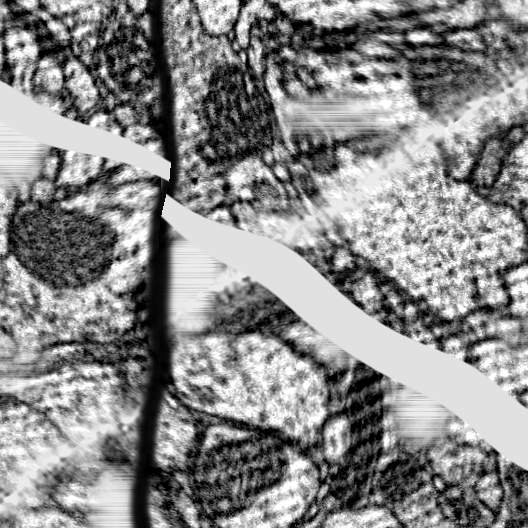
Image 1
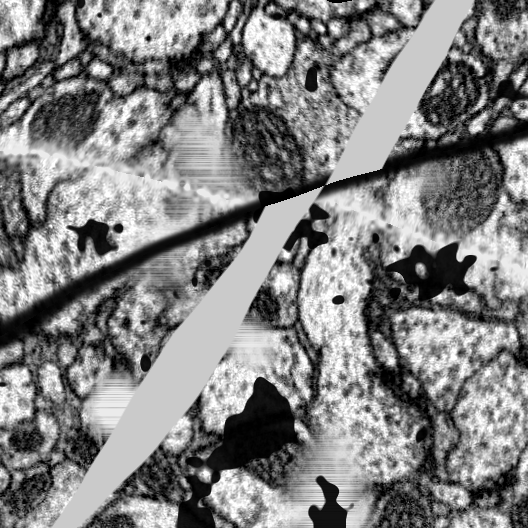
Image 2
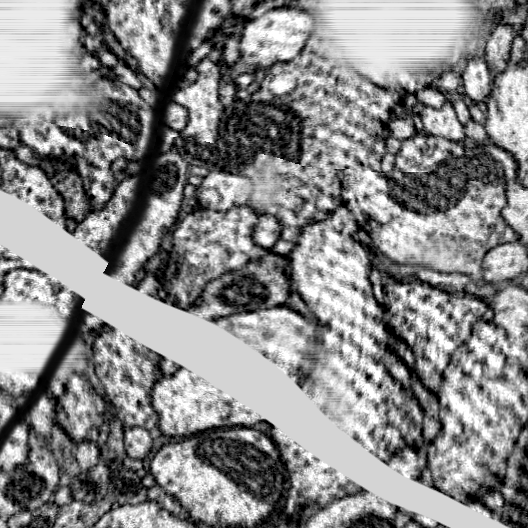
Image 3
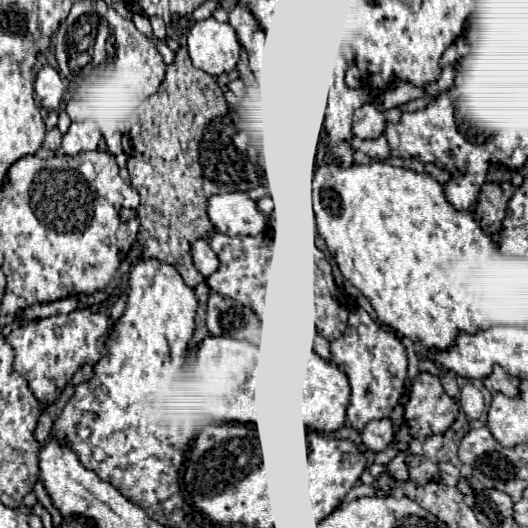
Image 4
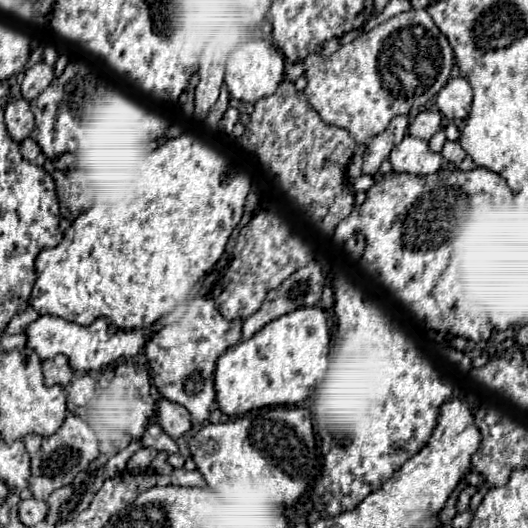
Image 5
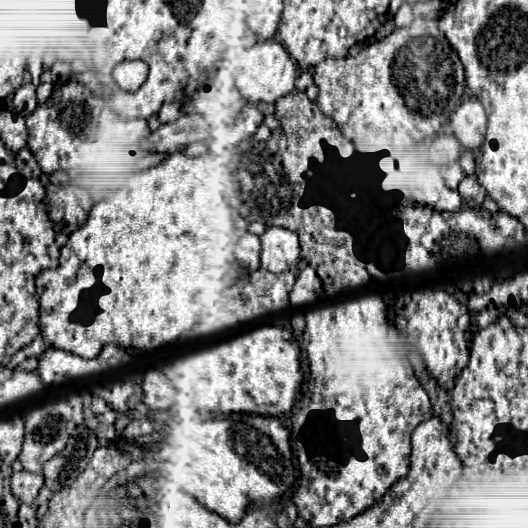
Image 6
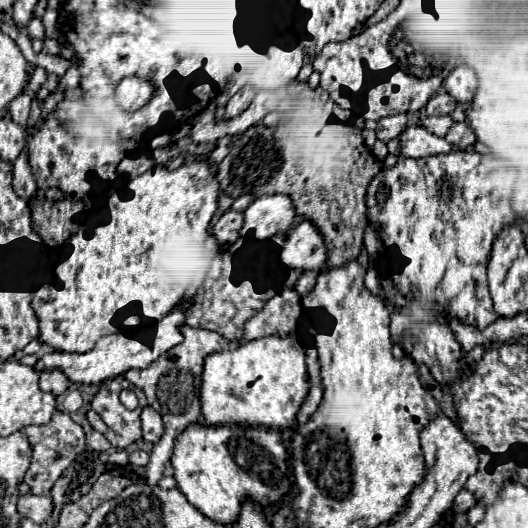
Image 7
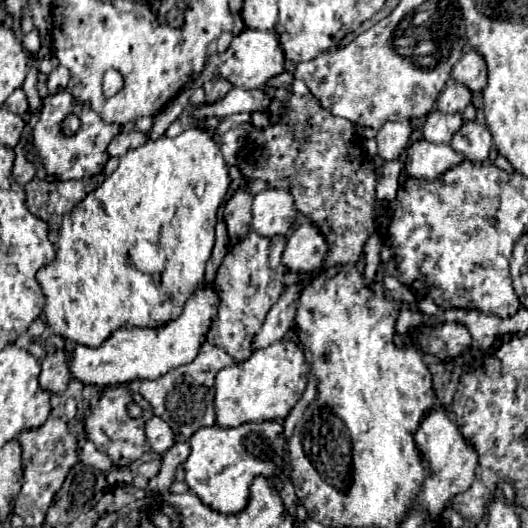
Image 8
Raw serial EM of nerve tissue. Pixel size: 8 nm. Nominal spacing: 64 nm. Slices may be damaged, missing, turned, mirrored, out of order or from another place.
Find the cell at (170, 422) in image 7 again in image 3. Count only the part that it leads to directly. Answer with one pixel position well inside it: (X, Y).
(122, 367)

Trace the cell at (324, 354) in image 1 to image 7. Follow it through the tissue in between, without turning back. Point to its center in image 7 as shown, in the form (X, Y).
(278, 317)

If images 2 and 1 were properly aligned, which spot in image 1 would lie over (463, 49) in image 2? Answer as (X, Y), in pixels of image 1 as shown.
(119, 9)

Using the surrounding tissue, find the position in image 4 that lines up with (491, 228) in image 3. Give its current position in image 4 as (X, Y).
(2, 247)

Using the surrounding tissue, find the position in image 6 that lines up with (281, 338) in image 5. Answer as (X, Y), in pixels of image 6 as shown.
(255, 349)

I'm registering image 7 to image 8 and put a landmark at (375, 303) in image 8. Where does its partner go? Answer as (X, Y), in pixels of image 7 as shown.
(374, 307)

